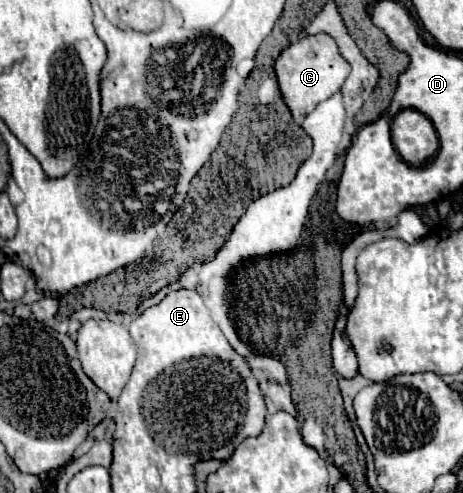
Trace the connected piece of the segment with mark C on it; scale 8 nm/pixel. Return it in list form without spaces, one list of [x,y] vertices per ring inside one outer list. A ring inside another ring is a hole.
[[[316,34],[316,36],[302,38],[296,44],[290,44],[276,58],[274,70],[278,76],[282,98],[290,108],[292,116],[298,120],[300,116],[310,114],[320,102],[328,100],[332,94],[336,94],[342,88],[346,76],[350,74],[350,64],[342,60],[338,46],[334,44],[334,40],[330,40],[330,36]]]

